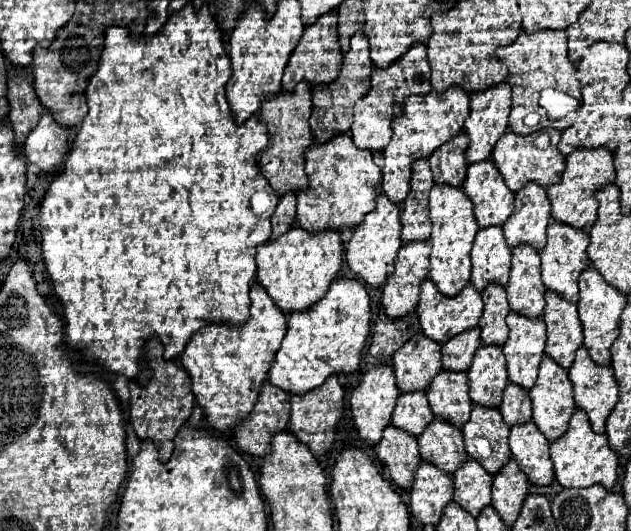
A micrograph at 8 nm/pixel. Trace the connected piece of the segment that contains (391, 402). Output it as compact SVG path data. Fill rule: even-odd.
M388 363L374 365L372 369L368 369L362 375L362 381L358 383L358 387L350 395L350 407L352 407L356 429L364 441L368 441L372 445L376 445L380 441L382 429L390 423L390 415L394 411L398 395L400 395L400 391L398 391L396 381L394 381L394 371Z

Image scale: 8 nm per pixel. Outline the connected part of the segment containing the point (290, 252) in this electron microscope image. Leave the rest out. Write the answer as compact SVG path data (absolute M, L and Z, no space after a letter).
M294 223L284 235L270 239L258 247L256 255L256 279L258 283L276 299L274 303L284 311L302 311L316 303L330 287L332 279L338 275L342 265L342 239L340 231L326 229L320 233L308 233L298 223Z

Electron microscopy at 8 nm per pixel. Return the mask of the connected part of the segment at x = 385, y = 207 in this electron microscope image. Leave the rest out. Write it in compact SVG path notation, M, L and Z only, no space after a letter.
M382 193L376 197L376 209L370 211L360 225L352 231L352 239L346 243L346 261L348 267L366 283L370 285L384 285L386 277L394 271L394 261L396 253L402 245L400 239L402 233L402 223L400 223L400 205L392 203L388 197Z

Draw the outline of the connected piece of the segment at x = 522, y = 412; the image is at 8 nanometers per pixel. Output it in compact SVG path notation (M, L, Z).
M508 383L504 389L504 395L502 395L500 413L508 425L518 425L518 423L530 421L532 419L532 403L530 403L528 391L514 383Z

